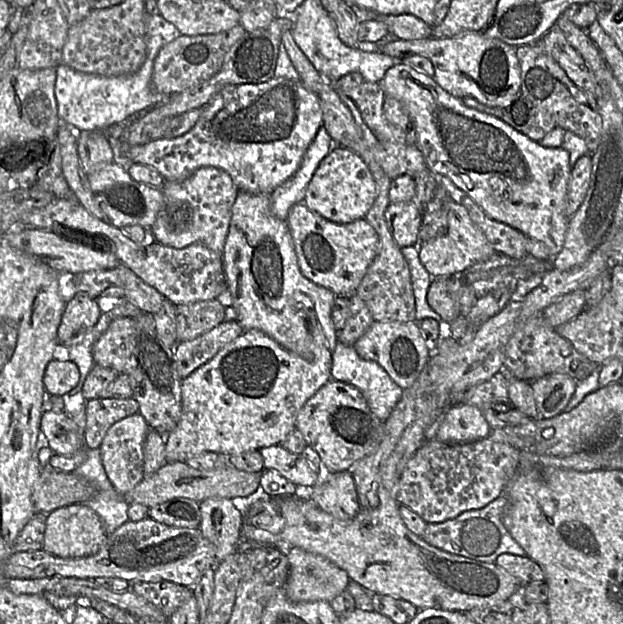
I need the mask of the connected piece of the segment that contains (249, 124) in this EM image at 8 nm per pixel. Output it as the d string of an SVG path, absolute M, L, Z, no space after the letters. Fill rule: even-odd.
M273 77L259 84L227 85L200 108L195 125L185 134L131 146L124 140L124 161L155 169L165 181L182 181L205 166L226 171L238 190L271 194L291 178L322 126L316 96L302 81Z

